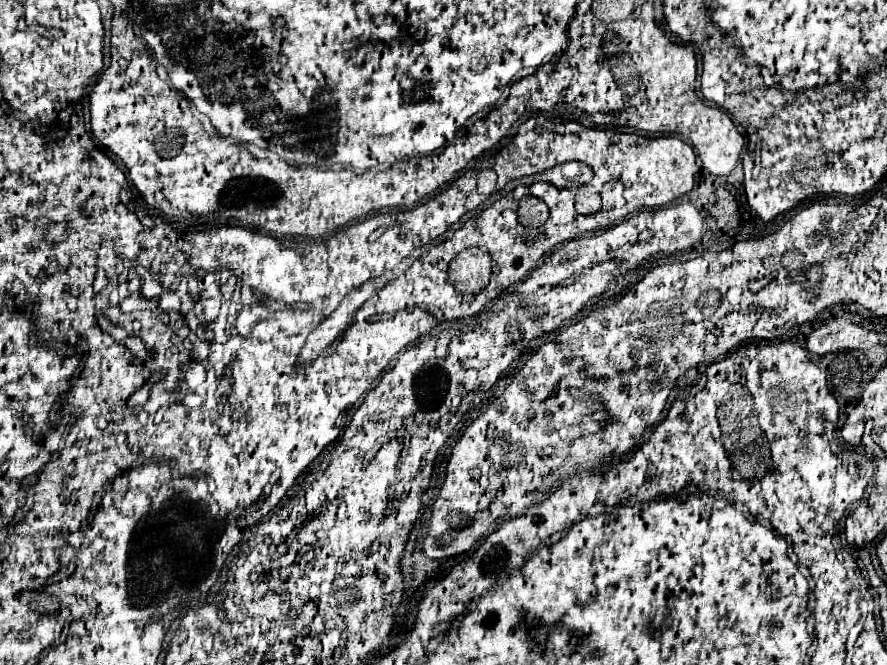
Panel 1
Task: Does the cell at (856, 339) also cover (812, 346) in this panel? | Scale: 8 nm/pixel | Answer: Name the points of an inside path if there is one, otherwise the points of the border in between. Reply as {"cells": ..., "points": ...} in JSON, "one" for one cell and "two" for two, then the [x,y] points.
{"cells":"one","points":[[816,348]]}

